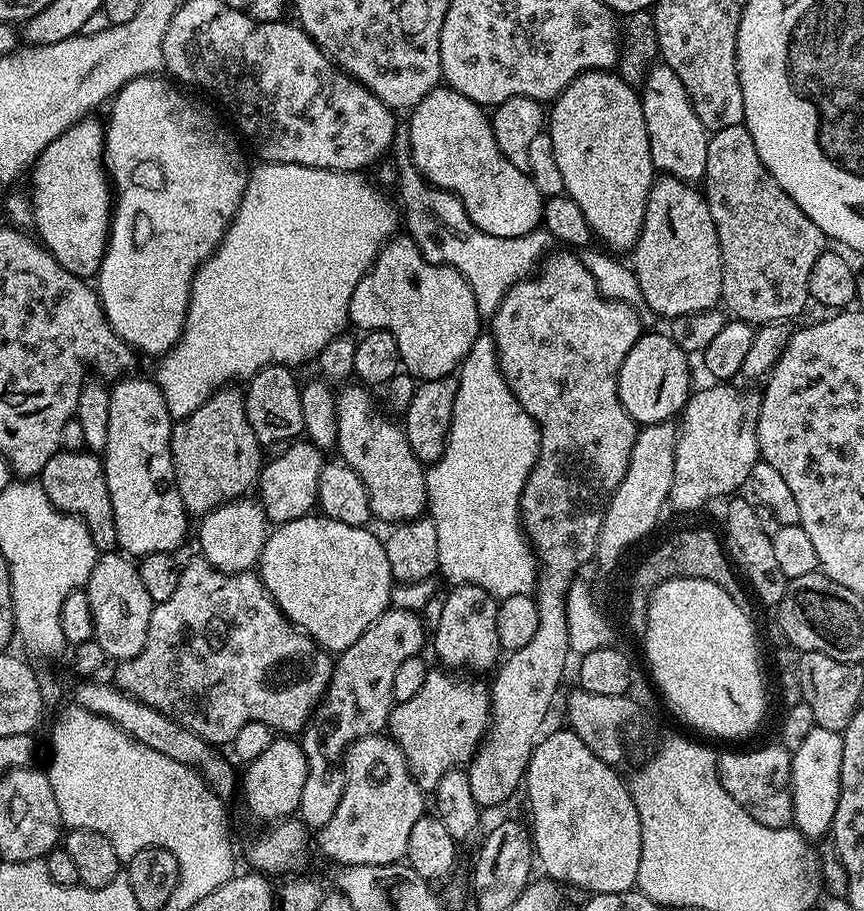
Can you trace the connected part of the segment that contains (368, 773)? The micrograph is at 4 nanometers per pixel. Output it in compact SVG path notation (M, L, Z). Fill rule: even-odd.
M387 734L358 738L344 754L344 773L346 790L342 794L342 802L338 802L338 810L334 810L334 818L330 818L327 826L319 829L318 832L321 854L329 856L336 866L349 864L378 866L403 861L408 854L410 830L413 829L414 822L418 822L418 818L426 814L424 808L426 793L414 782L400 747Z

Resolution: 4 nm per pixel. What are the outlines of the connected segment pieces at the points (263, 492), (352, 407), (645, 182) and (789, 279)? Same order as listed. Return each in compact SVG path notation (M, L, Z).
M307 438L289 443L272 461L260 469L258 501L269 521L279 526L309 515L317 507L318 478L326 463L325 453L318 446L311 444Z
M352 382L338 392L336 396L336 413L338 414L338 434L336 448L339 459L349 464L362 478L366 494L370 494L370 510L378 521L385 520L388 526L403 524L409 520L419 520L428 507L426 490L426 468L420 459L410 450L403 427L396 424L380 412L376 400L367 387Z
M612 70L584 72L578 78L574 78L574 82L570 82L570 86L560 92L560 95L555 100L551 101L550 111L546 116L546 131L550 134L550 142L554 142L554 159L558 161L558 171L562 174L564 191L578 206L578 210L582 210L582 214L586 218L588 228L592 231L593 237L597 241L600 239L605 244L601 244L605 249L611 250L616 254L621 254L620 252L624 251L627 253L629 250L635 249L636 239L640 236L642 222L646 214L648 195L652 189L654 177L658 172L655 166L652 165L652 159L650 158L650 138L646 130L646 118L642 114L642 106L640 105L637 89L624 82L622 77Z
M743 124L726 126L726 130L709 135L702 191L704 201L710 206L710 218L714 218L718 246L722 250L720 299L723 307L729 313L732 311L735 319L753 326L795 321L795 316L810 304L810 272L826 250L826 237L814 222L810 222L810 218L806 218L806 214L802 214L798 202L774 182L770 170L766 170L762 158L758 158L754 138L750 138Z

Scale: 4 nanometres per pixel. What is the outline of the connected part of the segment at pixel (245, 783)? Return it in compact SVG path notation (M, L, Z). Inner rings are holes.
M273 738L270 746L258 758L247 761L245 772L242 772L242 792L244 788L244 804L249 812L258 820L279 822L287 820L299 809L302 802L302 786L306 786L308 763L304 753L304 745L296 738Z

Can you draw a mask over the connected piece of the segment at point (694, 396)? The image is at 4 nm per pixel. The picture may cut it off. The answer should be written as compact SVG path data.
M712 382L709 388L704 388L701 392L693 391L689 395L687 404L684 405L683 412L678 417L678 431L676 434L676 449L674 450L674 482L670 486L670 494L668 495L668 504L676 507L680 512L696 512L703 504L708 504L711 500L716 500L719 496L723 498L731 497L733 494L741 491L740 487L747 485L752 479L752 471L757 460L760 459L760 443L758 442L758 418L760 417L760 397L761 393L743 392L737 385L732 382Z

